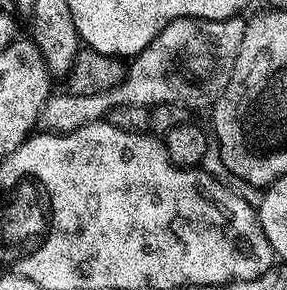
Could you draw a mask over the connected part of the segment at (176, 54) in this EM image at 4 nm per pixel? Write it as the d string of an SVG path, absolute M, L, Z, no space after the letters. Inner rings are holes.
M236 16L221 20L178 18L165 27L141 53L130 59L123 83L99 94L52 93L41 108L37 126L49 134L68 134L90 122L106 119L115 106L160 106L177 102L180 106L210 107L225 92L241 40L245 40L247 18Z

